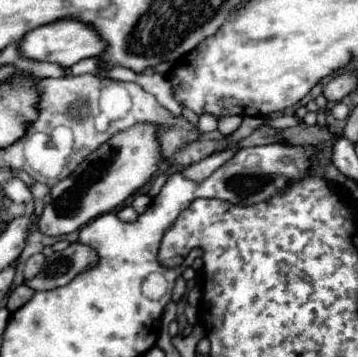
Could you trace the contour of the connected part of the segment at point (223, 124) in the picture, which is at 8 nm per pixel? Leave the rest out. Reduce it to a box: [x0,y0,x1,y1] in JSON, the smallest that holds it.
[217,116,243,136]

